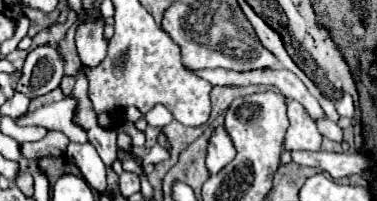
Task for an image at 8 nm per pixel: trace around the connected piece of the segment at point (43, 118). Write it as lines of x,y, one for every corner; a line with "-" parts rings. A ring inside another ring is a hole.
64,99
60,103
52,103
48,107
42,107
34,111
32,115
26,115
22,119
16,119
18,125
42,125
46,129
56,129
66,135
71,142
86,143
86,132
73,124
72,111
74,111
74,99

